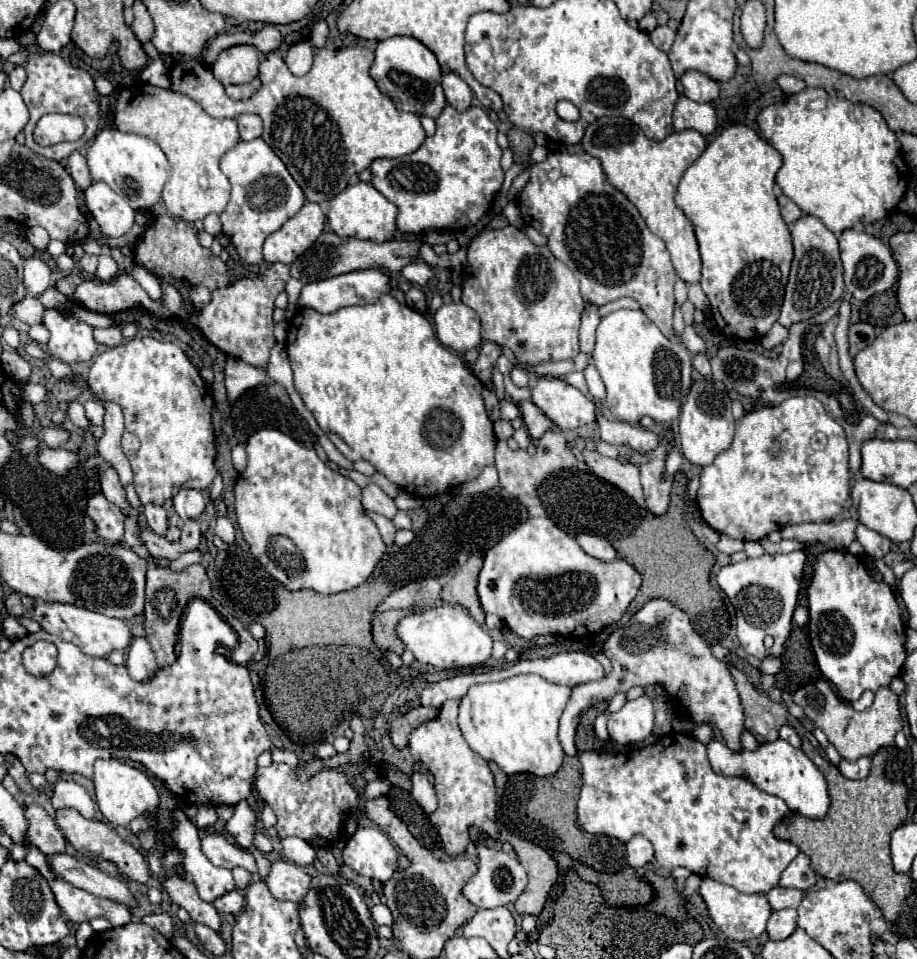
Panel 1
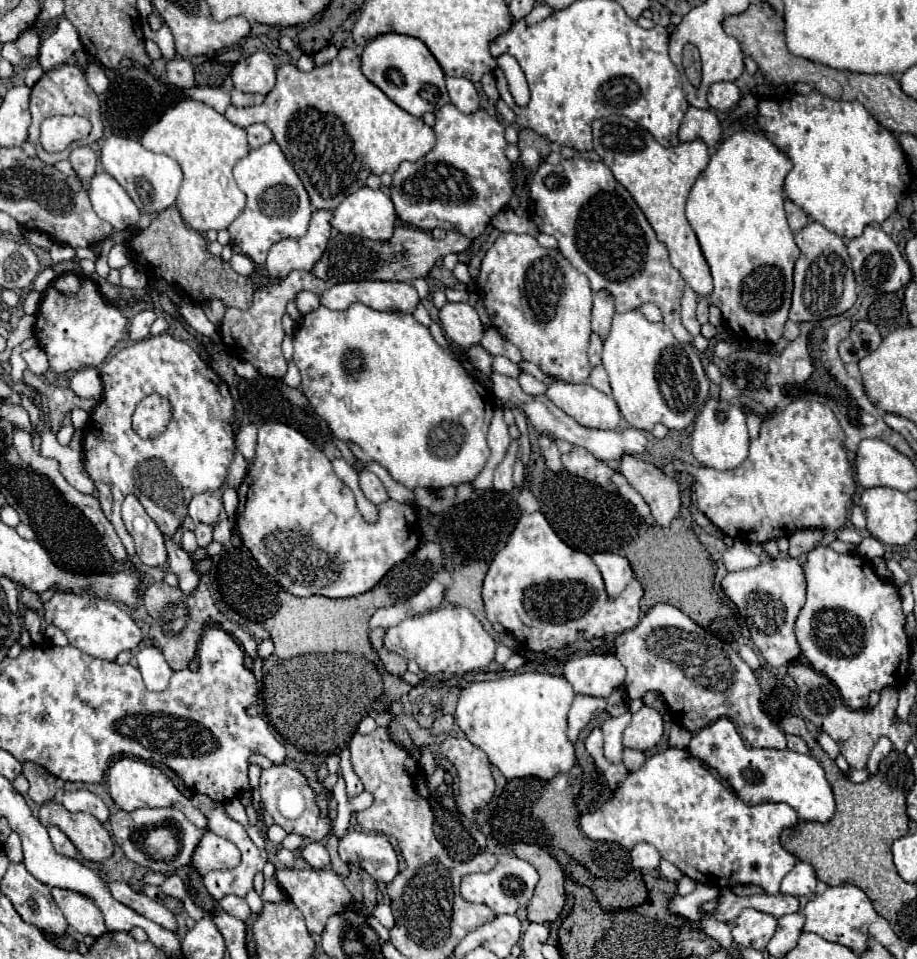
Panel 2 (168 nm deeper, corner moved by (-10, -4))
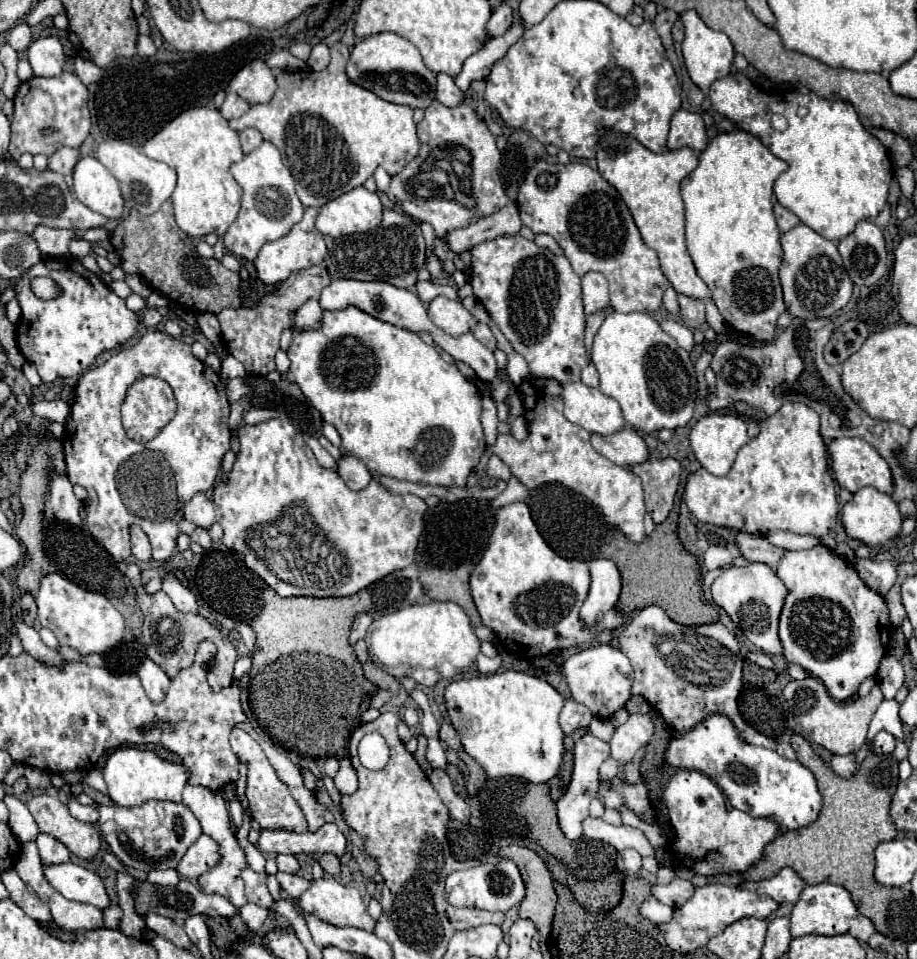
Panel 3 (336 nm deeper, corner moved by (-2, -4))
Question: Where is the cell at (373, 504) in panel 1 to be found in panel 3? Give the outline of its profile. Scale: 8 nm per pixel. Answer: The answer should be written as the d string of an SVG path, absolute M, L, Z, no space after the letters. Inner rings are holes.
M345 454L341 460L337 460L337 464L339 464L337 474L343 478L343 482L347 482L347 488L349 490L359 492L359 490L367 488L367 484L371 482L371 472L355 456Z

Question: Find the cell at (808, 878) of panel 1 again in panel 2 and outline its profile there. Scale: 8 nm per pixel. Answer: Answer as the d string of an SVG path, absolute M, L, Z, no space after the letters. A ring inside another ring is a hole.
M797 862L795 868L783 878L781 882L781 894L791 894L791 896L811 896L817 886L817 876L811 864L807 862Z

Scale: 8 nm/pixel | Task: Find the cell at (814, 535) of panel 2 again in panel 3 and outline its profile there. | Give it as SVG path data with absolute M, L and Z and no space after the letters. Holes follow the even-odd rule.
M739 532L735 544L739 546L741 554L749 560L749 562L763 562L763 564L777 564L779 558L783 558L785 550L773 546L765 536L753 536L753 534L745 534Z

